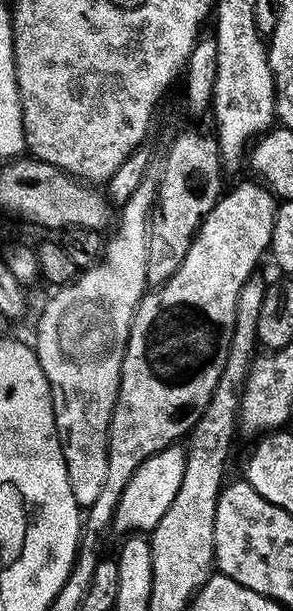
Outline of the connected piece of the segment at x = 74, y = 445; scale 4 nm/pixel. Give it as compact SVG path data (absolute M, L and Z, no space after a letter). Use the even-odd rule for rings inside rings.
M147 175L142 180L140 187L132 191L128 200L121 202L122 214L118 217L118 226L114 229L114 234L108 237L102 250L101 258L93 265L83 268L75 276L69 285L63 285L46 301L46 306L42 309L42 314L38 317L38 338L32 341L32 348L38 354L40 367L44 367L44 375L50 384L52 391L52 403L54 404L54 422L56 431L60 439L60 447L64 455L64 463L68 467L68 483L72 483L72 495L76 495L76 503L80 507L88 507L96 503L100 495L100 487L104 487L104 479L108 475L108 443L110 442L110 420L114 414L114 401L118 398L118 383L120 381L120 371L122 370L122 356L126 350L128 335L130 334L130 320L134 318L134 312L138 302L142 300L143 293L147 292L146 284L146 256L148 255L148 235L150 234L150 210L154 207L154 202L158 195L158 182L153 176Z

